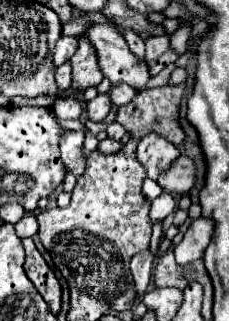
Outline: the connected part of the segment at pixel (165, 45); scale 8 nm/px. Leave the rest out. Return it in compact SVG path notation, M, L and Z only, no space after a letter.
M162 35L162 37L148 37L146 39L146 59L158 59L160 55L164 55L164 51L170 49L170 35Z

